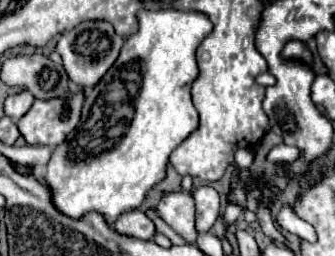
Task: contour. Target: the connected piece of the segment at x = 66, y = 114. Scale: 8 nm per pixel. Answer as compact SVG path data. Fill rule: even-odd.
M84 95L66 99L34 101L30 111L18 119L18 131L28 145L60 145L66 135L78 125Z

